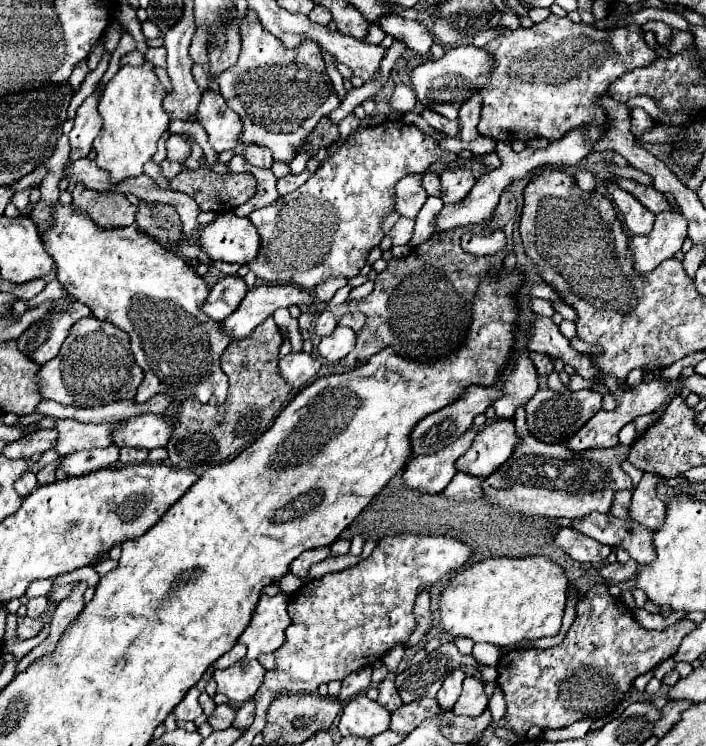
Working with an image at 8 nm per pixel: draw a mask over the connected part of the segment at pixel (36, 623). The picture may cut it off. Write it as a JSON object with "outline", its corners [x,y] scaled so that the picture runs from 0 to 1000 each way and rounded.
{"outline":[[[25,828],[25,842],[23,842],[23,853],[28,858],[40,858],[45,853],[51,853],[59,845],[62,828]]]}

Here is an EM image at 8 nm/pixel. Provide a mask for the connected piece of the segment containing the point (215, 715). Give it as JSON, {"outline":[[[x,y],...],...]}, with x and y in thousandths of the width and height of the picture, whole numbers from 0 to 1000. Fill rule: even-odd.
{"outline":[[[309,944],[306,952],[295,960],[295,971],[297,971],[303,979],[317,979],[317,976],[326,976],[331,960],[334,960],[334,952],[331,952],[329,946]]]}

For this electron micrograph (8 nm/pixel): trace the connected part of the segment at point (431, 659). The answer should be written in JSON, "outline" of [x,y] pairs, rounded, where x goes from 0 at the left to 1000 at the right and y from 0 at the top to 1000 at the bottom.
{"outline":[[[629,861],[623,869],[609,874],[598,887],[569,898],[561,906],[561,922],[572,944],[586,941],[589,936],[615,936],[637,903],[637,898],[654,893],[674,893],[671,879],[657,879],[643,861]]]}

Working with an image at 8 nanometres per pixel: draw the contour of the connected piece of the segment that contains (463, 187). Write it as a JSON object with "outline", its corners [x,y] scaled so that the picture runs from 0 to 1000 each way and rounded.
{"outline":[[[632,225],[623,231],[623,247],[626,247],[626,268],[632,273],[652,271],[666,252],[671,249],[671,233],[663,225]]]}

